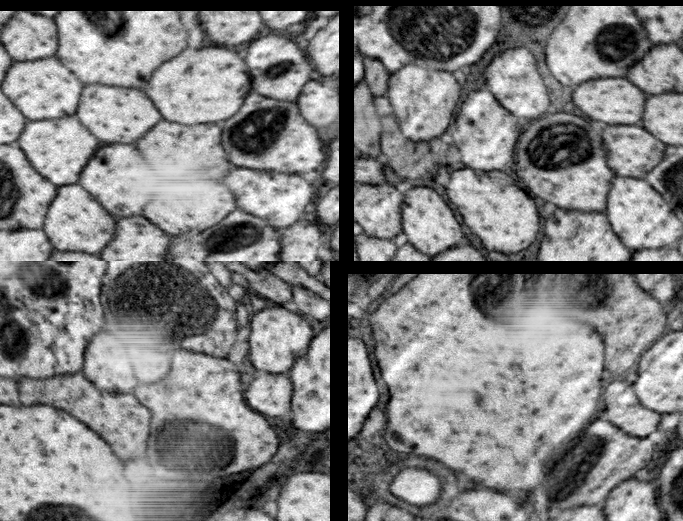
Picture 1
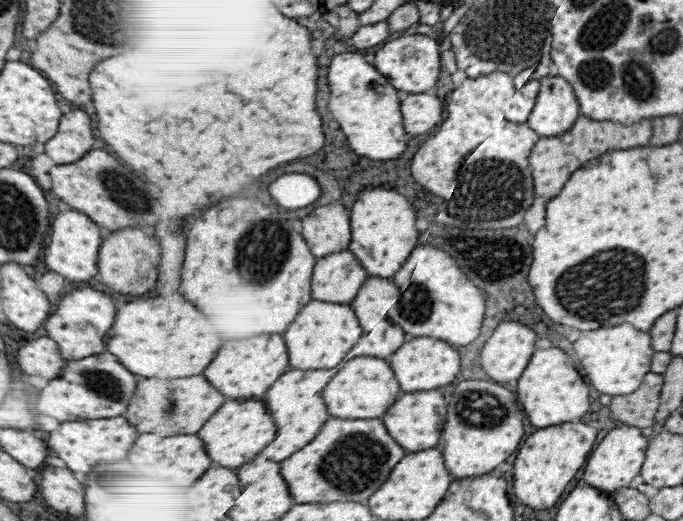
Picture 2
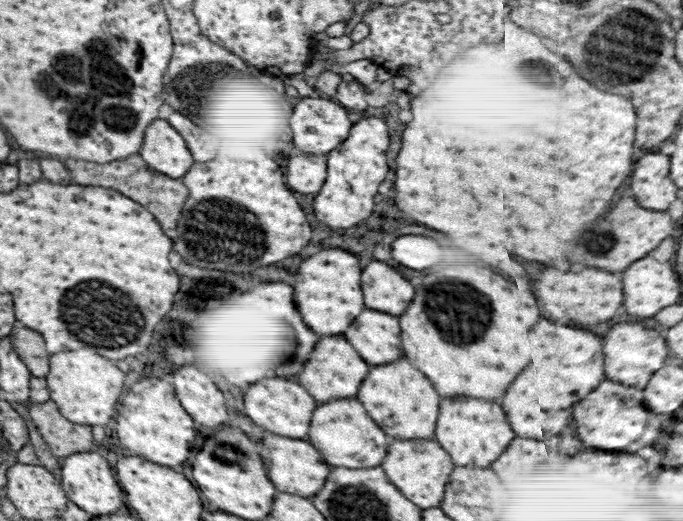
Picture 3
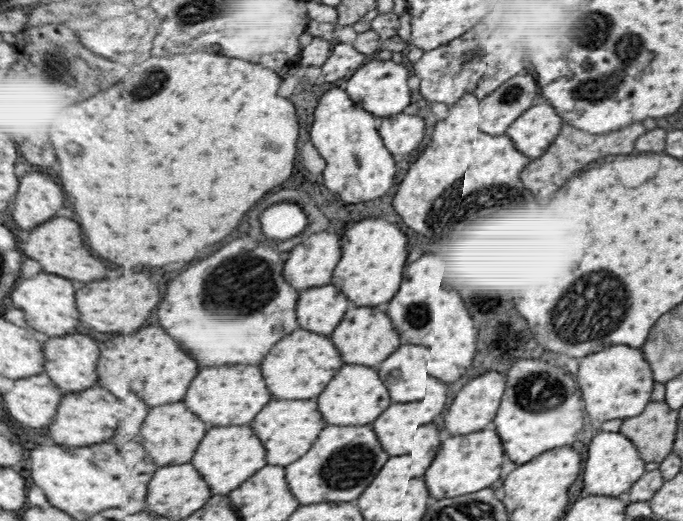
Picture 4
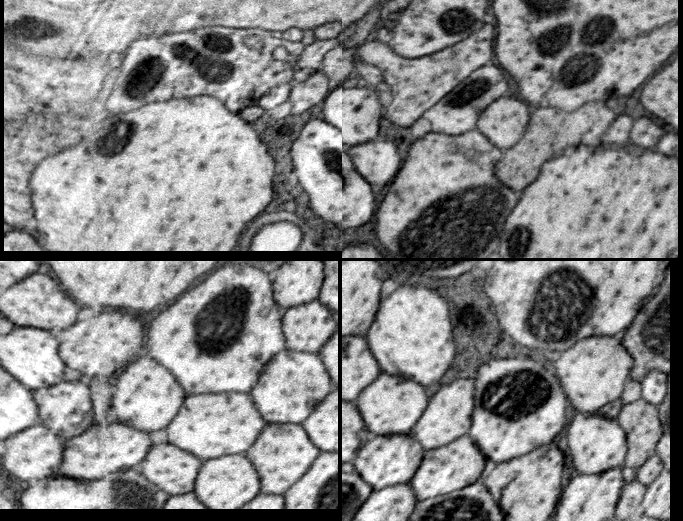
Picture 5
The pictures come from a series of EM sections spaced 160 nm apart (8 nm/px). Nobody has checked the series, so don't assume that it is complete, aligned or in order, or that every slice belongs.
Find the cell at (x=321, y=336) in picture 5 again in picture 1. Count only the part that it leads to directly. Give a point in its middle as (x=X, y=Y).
(x=27, y=37)

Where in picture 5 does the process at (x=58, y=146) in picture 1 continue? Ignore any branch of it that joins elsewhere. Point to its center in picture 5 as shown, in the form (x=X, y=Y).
(x=283, y=454)

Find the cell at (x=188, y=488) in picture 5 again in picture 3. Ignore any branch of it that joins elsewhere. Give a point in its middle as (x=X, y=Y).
(x=518, y=466)

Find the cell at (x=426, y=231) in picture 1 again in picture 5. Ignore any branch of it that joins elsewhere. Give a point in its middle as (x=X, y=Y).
(x=598, y=444)

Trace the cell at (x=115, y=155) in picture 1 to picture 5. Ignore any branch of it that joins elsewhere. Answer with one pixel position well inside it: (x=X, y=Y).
(x=223, y=485)

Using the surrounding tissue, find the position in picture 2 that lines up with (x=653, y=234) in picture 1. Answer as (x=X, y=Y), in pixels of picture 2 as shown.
(x=394, y=509)

